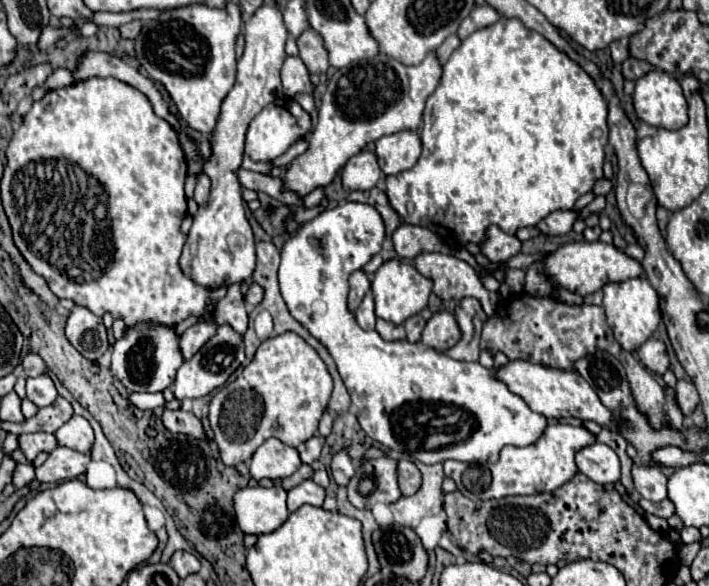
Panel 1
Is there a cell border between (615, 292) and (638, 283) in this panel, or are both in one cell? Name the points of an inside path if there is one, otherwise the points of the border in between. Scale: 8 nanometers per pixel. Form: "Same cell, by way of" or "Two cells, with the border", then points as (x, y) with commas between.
Same cell, by way of (613, 300), (628, 297)

